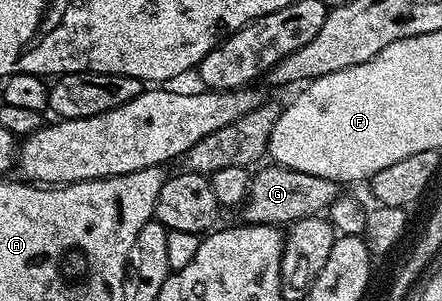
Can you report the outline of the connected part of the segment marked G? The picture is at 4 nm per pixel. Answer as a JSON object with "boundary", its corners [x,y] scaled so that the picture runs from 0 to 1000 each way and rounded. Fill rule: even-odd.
{"boundary":[[[588,551],[575,571],[568,621],[559,631],[559,664],[545,691],[552,744],[656,748],[674,728],[708,728],[729,718],[747,691],[751,668],[771,645],[769,611],[753,595],[681,575],[652,555],[611,551]]]}

